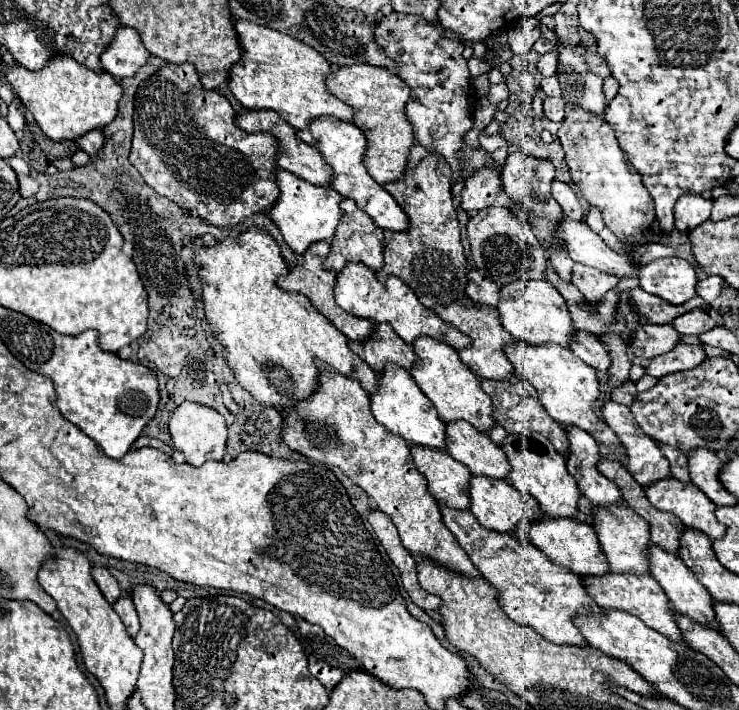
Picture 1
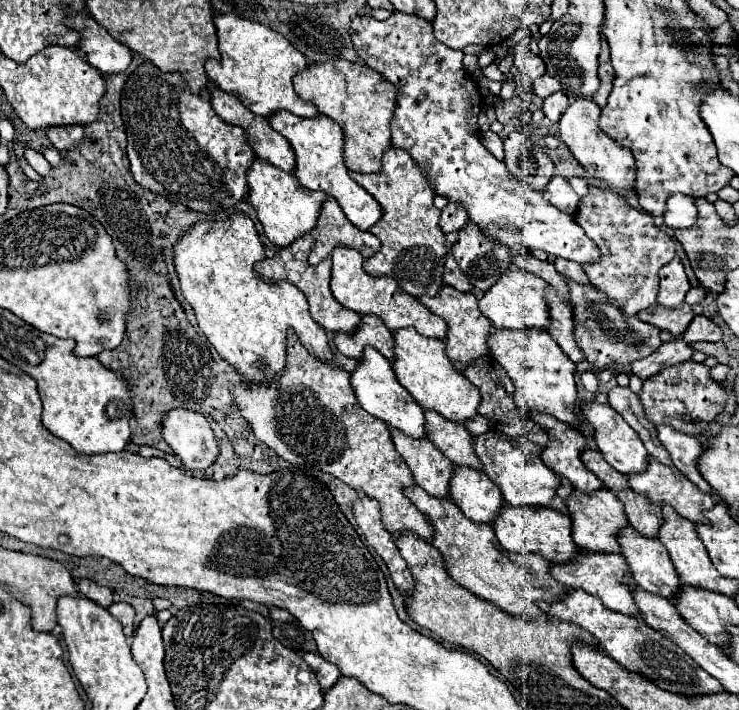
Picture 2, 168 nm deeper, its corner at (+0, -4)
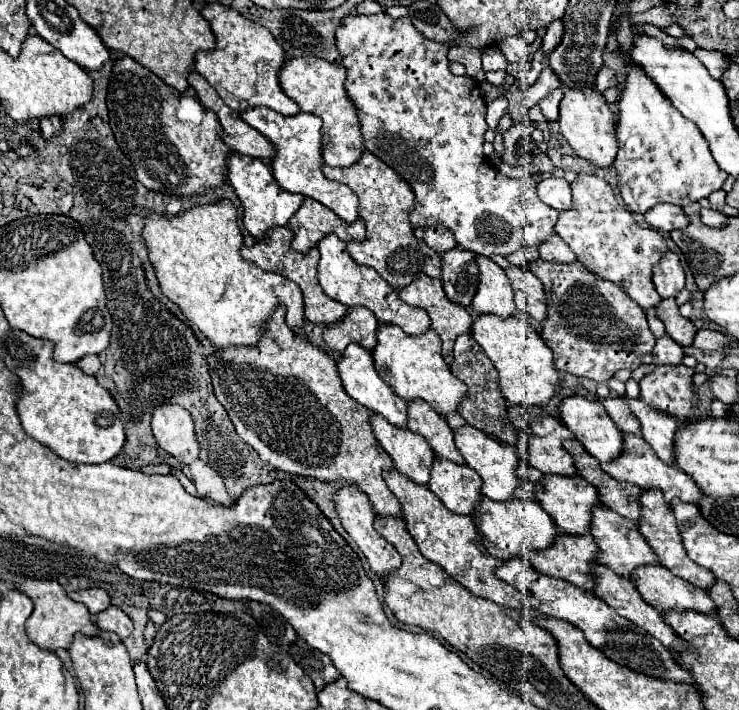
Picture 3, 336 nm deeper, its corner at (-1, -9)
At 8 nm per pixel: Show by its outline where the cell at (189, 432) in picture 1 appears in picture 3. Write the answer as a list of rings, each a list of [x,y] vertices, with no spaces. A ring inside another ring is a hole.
[[[158,406],[152,414],[152,434],[160,448],[182,464],[192,464],[198,460],[200,444],[194,432],[194,418],[182,406]]]

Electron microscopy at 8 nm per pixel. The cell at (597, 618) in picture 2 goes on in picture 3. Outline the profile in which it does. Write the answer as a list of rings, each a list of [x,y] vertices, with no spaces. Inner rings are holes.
[[[516,556],[506,560],[504,566],[496,568],[498,578],[508,582],[510,586],[516,586],[524,592],[524,604],[546,614],[552,618],[560,618],[566,620],[570,624],[574,624],[576,628],[580,628],[586,636],[586,640],[598,648],[600,652],[604,652],[610,660],[614,660],[620,666],[626,666],[634,672],[642,672],[646,676],[652,678],[660,678],[660,680],[674,680],[674,682],[686,682],[686,684],[694,684],[694,676],[688,668],[682,668],[682,664],[678,664],[676,656],[664,648],[660,644],[658,638],[646,634],[646,630],[630,624],[630,620],[626,620],[624,616],[618,616],[618,612],[614,612],[606,602],[602,602],[600,598],[592,596],[590,592],[584,592],[580,588],[576,588],[574,584],[566,582],[566,580],[558,580],[558,578],[550,578],[544,576],[540,572],[536,572],[532,568],[532,564],[524,558],[524,556]]]

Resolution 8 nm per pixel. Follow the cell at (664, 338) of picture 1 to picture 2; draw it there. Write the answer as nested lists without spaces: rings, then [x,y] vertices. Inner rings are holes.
[[[565,277],[569,285],[569,305],[573,311],[573,337],[577,347],[585,353],[585,361],[589,361],[595,369],[607,369],[609,365],[629,365],[637,359],[643,359],[657,351],[661,345],[659,329],[651,323],[639,321],[637,315],[625,315],[617,305],[613,305],[603,291],[593,287],[591,283],[581,285]]]

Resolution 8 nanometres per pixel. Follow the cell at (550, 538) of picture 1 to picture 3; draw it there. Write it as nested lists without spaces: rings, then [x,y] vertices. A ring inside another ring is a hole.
[[[484,498],[474,512],[474,522],[478,524],[484,548],[502,560],[510,560],[530,550],[546,550],[558,536],[552,516],[534,500],[514,498],[510,502],[492,502]]]

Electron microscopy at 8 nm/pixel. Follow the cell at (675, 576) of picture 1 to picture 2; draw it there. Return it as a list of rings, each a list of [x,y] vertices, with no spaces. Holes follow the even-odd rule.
[[[627,525],[617,533],[617,543],[621,547],[621,555],[625,557],[629,571],[637,585],[641,585],[645,591],[651,591],[651,593],[659,591],[659,595],[663,595],[667,599],[671,599],[679,591],[681,581],[677,579],[677,571],[669,559],[669,553],[665,551],[665,547],[661,545],[659,539],[649,539],[649,537],[637,533],[631,525]]]

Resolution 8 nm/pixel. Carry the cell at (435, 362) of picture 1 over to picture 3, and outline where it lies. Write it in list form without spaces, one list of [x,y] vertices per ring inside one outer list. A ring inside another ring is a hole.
[[[382,324],[378,328],[378,346],[372,350],[372,356],[378,376],[406,402],[422,398],[438,414],[446,416],[456,412],[462,396],[466,396],[466,384],[462,384],[444,362],[442,340],[434,330],[428,330],[422,336],[408,336],[398,326]]]

